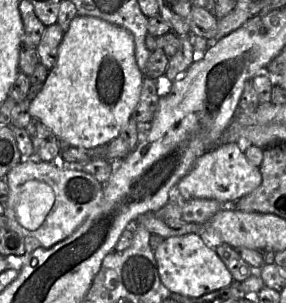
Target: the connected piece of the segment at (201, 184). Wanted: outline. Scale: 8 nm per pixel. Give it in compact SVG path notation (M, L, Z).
M222 142L197 159L192 169L178 182L176 190L185 199L214 199L225 205L234 205L257 189L261 182L260 168L246 158L243 144Z

